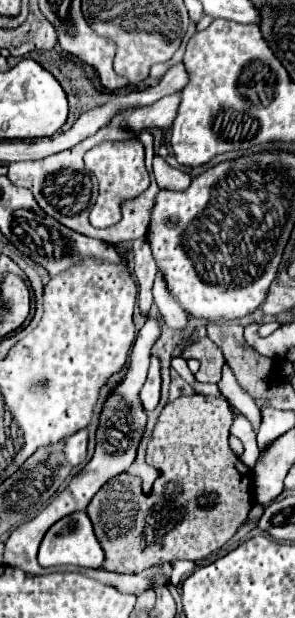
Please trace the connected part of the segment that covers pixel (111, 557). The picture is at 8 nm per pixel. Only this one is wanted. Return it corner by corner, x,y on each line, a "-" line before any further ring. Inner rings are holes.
201,394
181,396
165,405
155,429
149,437
145,463
159,469
159,477
153,483
149,495
141,491
141,479
119,473
107,481
87,507
87,515
93,523
95,535
105,551
105,567
113,573
141,573
151,565
169,563
173,559
205,559
213,551
221,549
245,523
253,507
253,477
229,447
229,435
233,425
233,413
227,402

